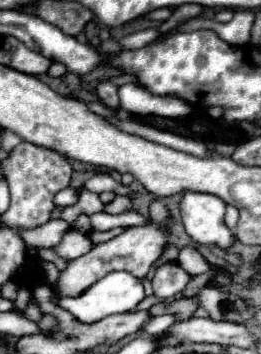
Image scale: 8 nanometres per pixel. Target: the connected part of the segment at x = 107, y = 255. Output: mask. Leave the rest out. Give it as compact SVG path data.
M161 201L151 203L149 215L151 215L151 223L147 223L145 227L129 227L123 235L119 235L119 237L115 237L111 241L99 243L89 253L85 253L83 257L77 257L77 259L69 261L67 267L59 273L57 283L53 285L51 301L57 303L61 297L81 295L89 285L93 285L97 279L105 277L109 271L127 271L127 273L143 279L147 275L147 271L151 269L151 265L161 255L165 243L167 243L167 233L165 233L163 225L169 225L169 219L167 219L169 213L167 213L167 209L165 209L165 205Z

